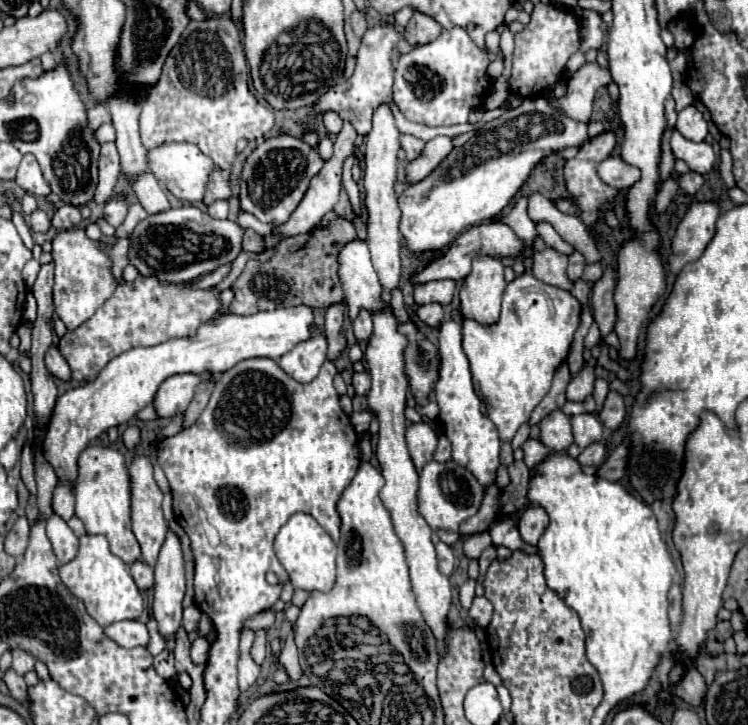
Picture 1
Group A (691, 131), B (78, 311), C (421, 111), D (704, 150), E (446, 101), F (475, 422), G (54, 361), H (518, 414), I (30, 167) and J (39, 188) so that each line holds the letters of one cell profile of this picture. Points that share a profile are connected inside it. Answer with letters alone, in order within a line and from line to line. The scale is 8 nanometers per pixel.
A
B
C E
D
F
G
H
I J

